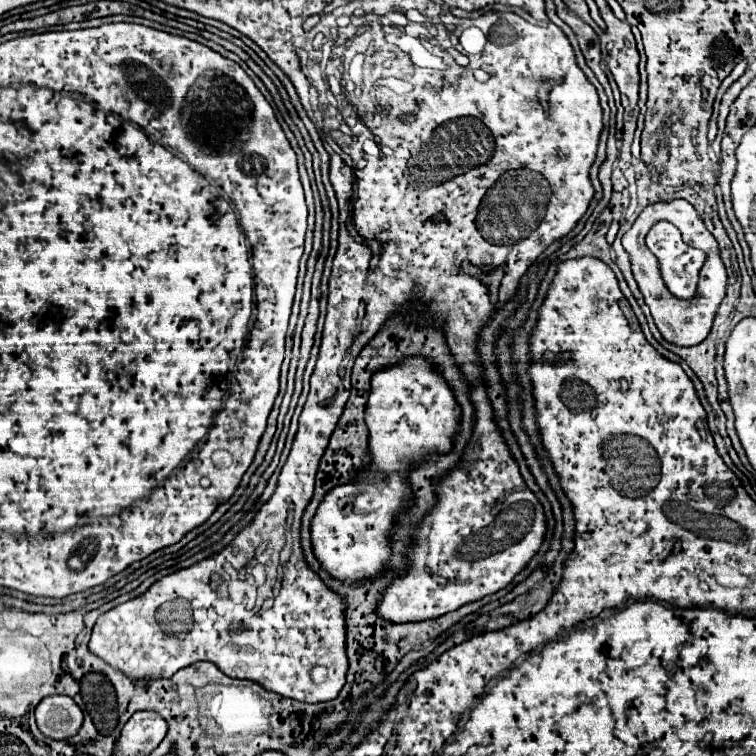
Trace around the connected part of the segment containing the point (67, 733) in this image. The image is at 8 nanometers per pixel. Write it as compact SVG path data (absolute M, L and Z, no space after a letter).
M64 694L46 696L36 706L36 722L44 736L52 740L66 740L76 736L82 726L82 710Z

